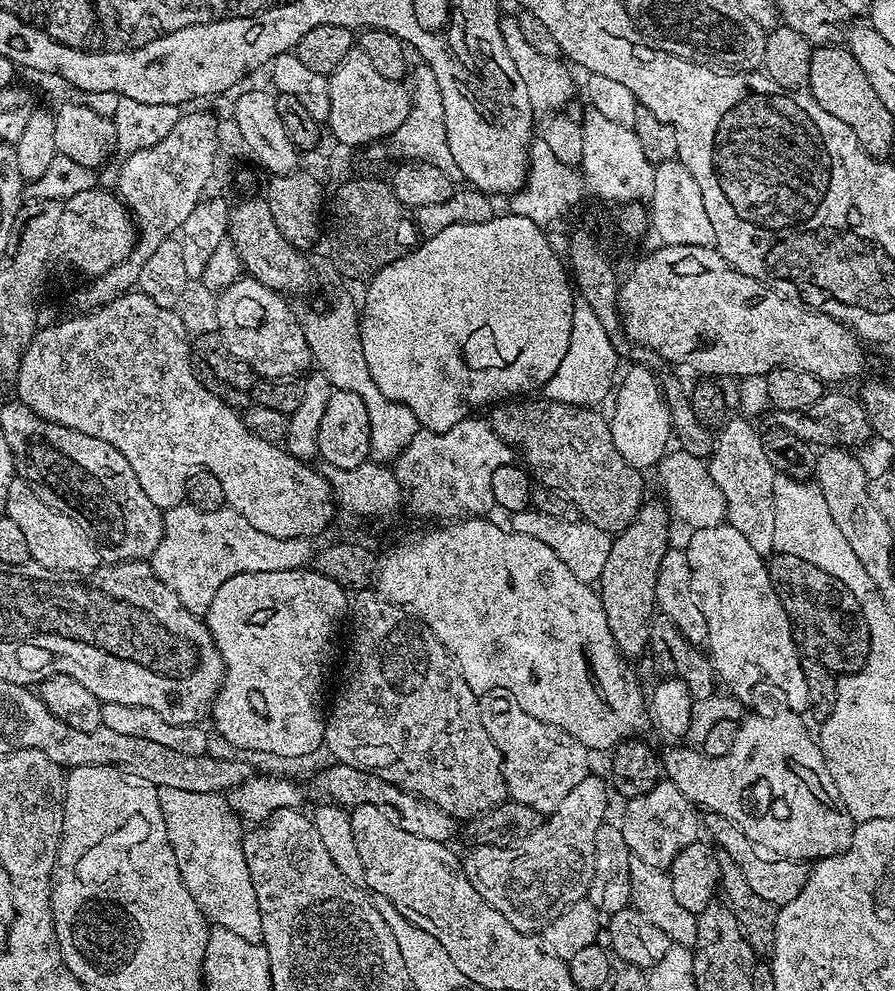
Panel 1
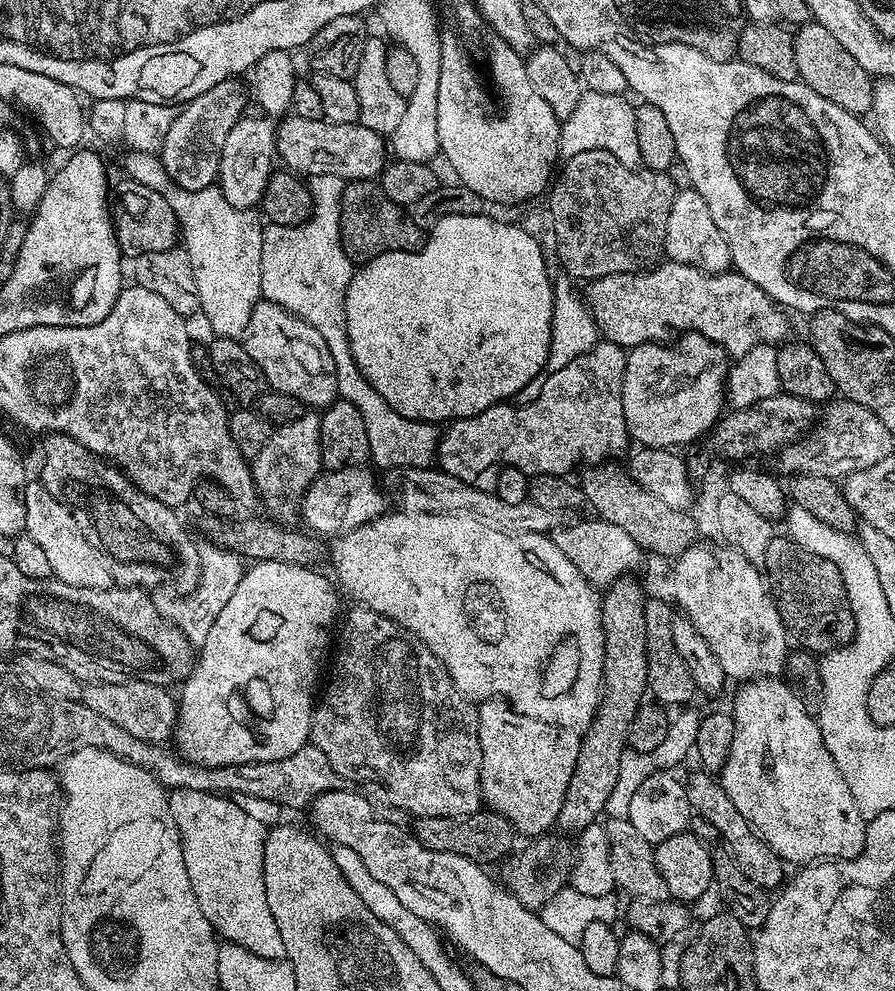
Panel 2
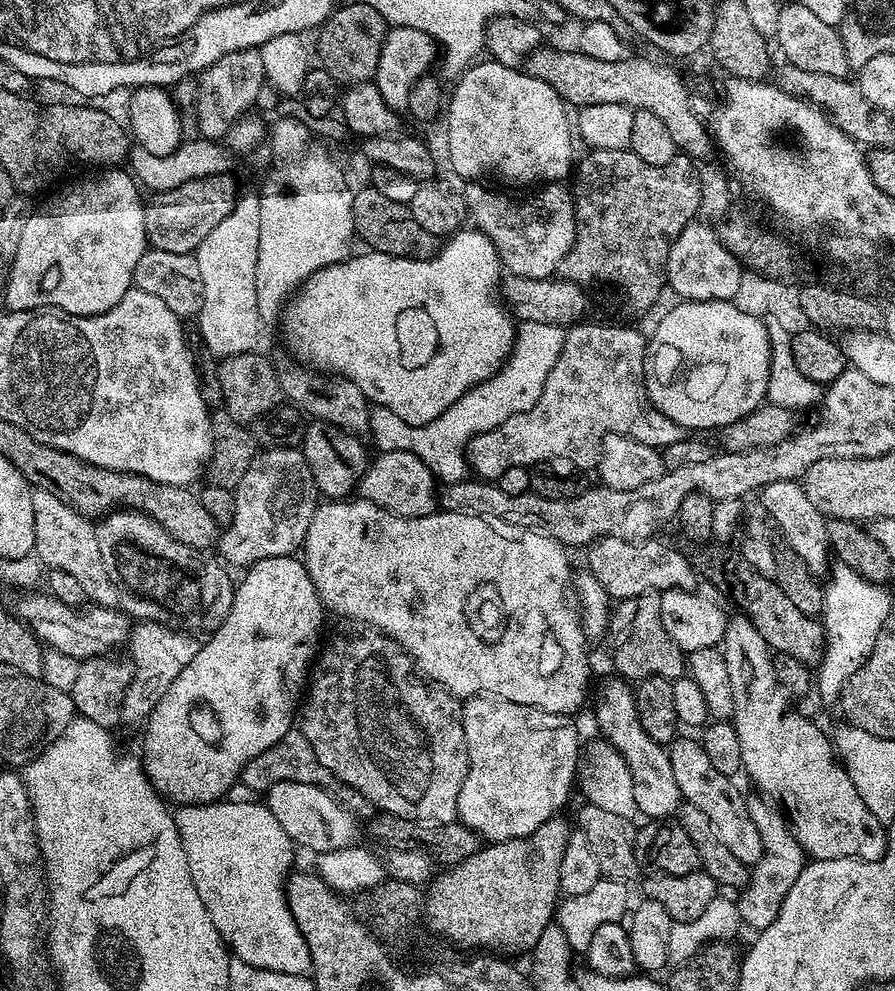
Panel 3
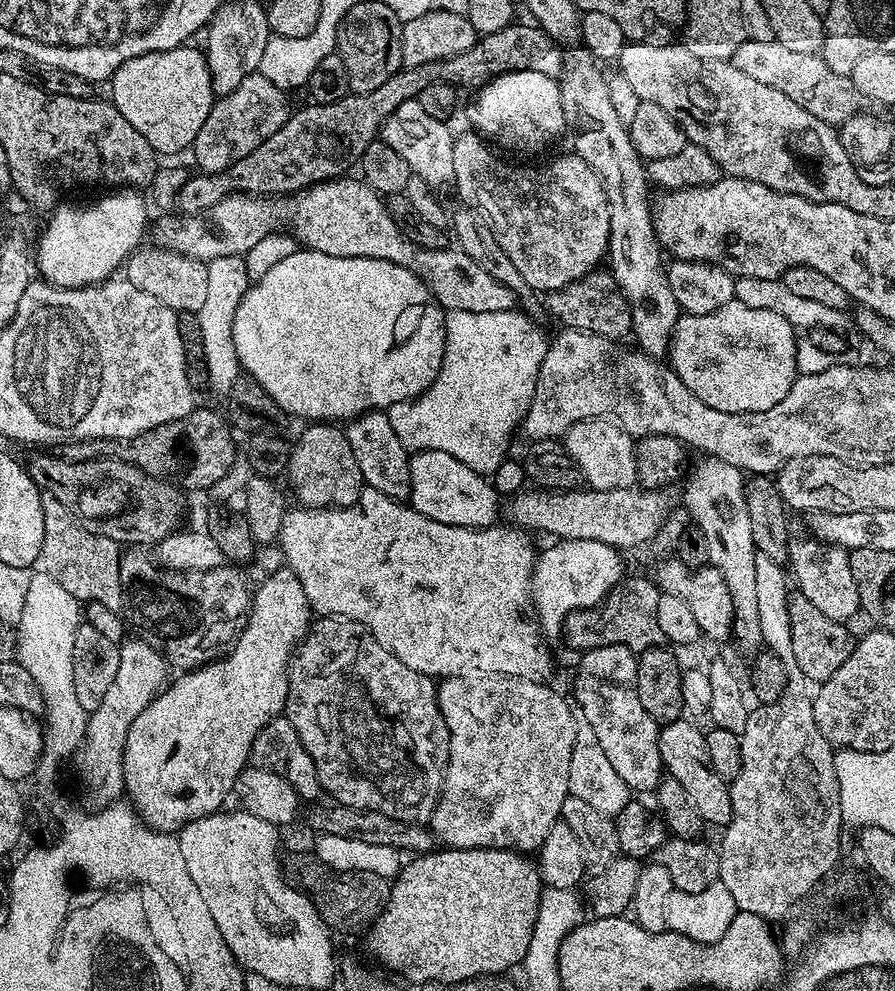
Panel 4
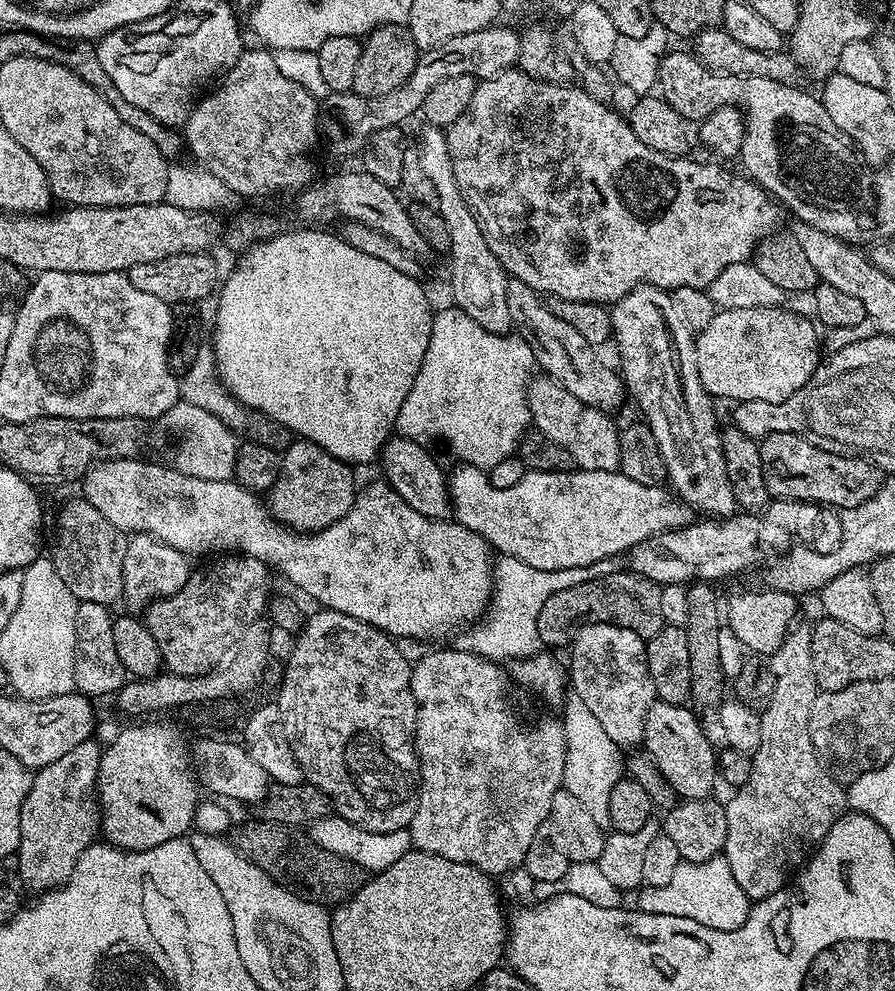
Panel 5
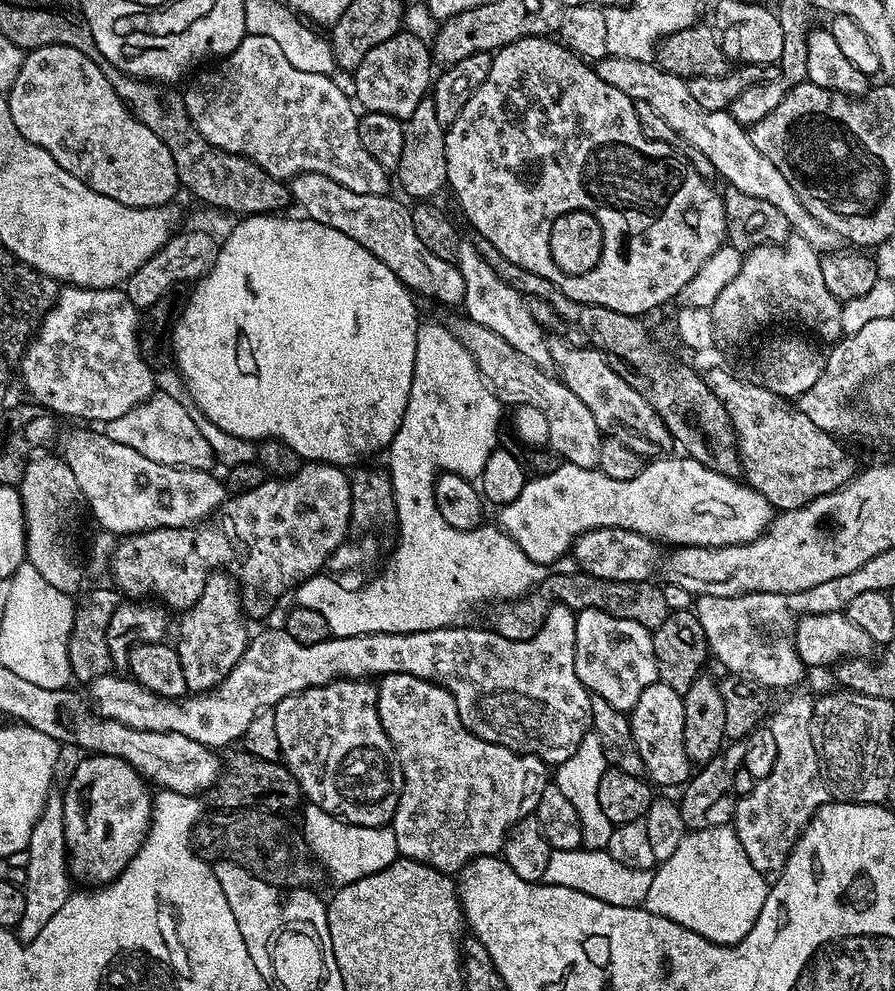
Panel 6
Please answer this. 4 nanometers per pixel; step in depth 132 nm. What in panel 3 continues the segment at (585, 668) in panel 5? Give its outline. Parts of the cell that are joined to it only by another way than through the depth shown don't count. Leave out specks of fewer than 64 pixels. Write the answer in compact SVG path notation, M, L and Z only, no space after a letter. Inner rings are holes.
M612 674L609 680L604 680L600 684L600 689L595 689L594 700L596 696L596 724L600 727L599 735L603 739L607 740L608 743L613 744L616 748L617 754L624 759L626 766L630 766L630 778L632 779L632 785L634 786L634 802L636 803L637 813L648 820L668 820L669 818L675 817L680 811L680 806L682 803L682 797L680 791L678 790L678 782L674 782L674 770L670 767L670 758L668 757L668 749L665 745L660 744L654 738L650 738L650 734L646 734L646 730L642 730L642 722L638 722L638 710L636 709L636 694L633 685L629 681L621 678L619 675Z

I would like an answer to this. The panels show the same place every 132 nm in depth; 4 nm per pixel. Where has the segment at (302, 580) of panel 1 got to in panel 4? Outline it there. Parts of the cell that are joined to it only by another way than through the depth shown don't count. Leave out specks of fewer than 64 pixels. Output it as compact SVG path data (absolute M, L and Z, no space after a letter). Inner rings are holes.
M281 566L273 576L268 576L261 582L260 589L257 592L255 589L254 595L250 600L248 623L245 624L244 631L236 639L231 651L221 656L219 660L215 660L213 664L204 664L201 668L193 668L185 671L183 674L177 675L180 677L176 681L173 679L161 691L160 695L154 698L154 702L150 702L150 706L146 706L146 710L142 710L142 714L138 714L138 718L134 718L134 723L130 726L130 734L126 734L126 750L124 751L122 770L124 771L124 790L127 799L130 801L132 807L136 809L137 814L140 815L140 819L144 823L150 825L156 832L176 834L190 822L194 822L203 816L213 816L225 807L224 799L228 795L230 797L233 795L236 779L249 763L254 738L258 738L260 731L273 718L284 712L286 698L288 697L288 666L292 662L292 657L300 641L308 635L308 629L313 620L314 613L312 607L308 604L306 590L302 590L302 582L298 582L298 578L292 573L291 568Z

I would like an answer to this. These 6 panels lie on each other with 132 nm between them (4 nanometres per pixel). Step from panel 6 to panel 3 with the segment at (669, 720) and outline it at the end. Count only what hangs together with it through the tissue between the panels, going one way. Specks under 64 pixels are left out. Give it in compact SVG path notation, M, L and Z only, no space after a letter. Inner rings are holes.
M684 734L667 745L670 767L674 770L674 782L678 782L681 797L687 803L698 806L706 818L710 818L710 826L714 826L714 834L722 838L722 843L730 849L730 854L738 858L738 862L749 866L762 858L762 834L758 834L758 826L754 826L754 818L748 813L748 800L735 788L733 777L718 774L718 770L710 763L706 750L702 750L699 739L692 740Z

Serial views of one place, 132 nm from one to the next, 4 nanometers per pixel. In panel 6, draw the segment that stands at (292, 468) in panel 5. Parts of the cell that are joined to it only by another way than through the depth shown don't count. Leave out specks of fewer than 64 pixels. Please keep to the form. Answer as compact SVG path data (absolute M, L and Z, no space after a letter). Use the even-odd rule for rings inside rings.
M304 462L301 463L298 474L294 474L290 478L286 478L285 480L268 478L265 479L262 486L258 486L258 490L242 492L225 499L223 508L220 509L218 515L211 522L201 522L190 528L159 528L158 530L150 530L149 532L133 532L125 535L123 539L117 543L116 549L112 551L110 573L112 572L113 581L111 580L111 583L115 585L125 597L152 598L148 596L157 596L157 598L161 600L157 601L159 601L165 609L171 610L173 613L176 611L176 614L182 614L190 606L194 606L194 602L198 602L198 598L204 592L204 587L209 576L217 570L223 570L240 586L240 605L244 607L245 617L252 619L253 616L254 619L260 620L263 616L271 614L272 607L276 604L276 599L278 599L288 587L289 591L293 586L300 584L304 580L308 580L311 576L317 575L317 573L323 569L320 567L322 567L323 564L327 565L329 561L331 561L332 556L338 551L340 545L345 543L347 536L344 535L348 532L348 524L351 525L352 523L352 481L349 473L334 464Z

